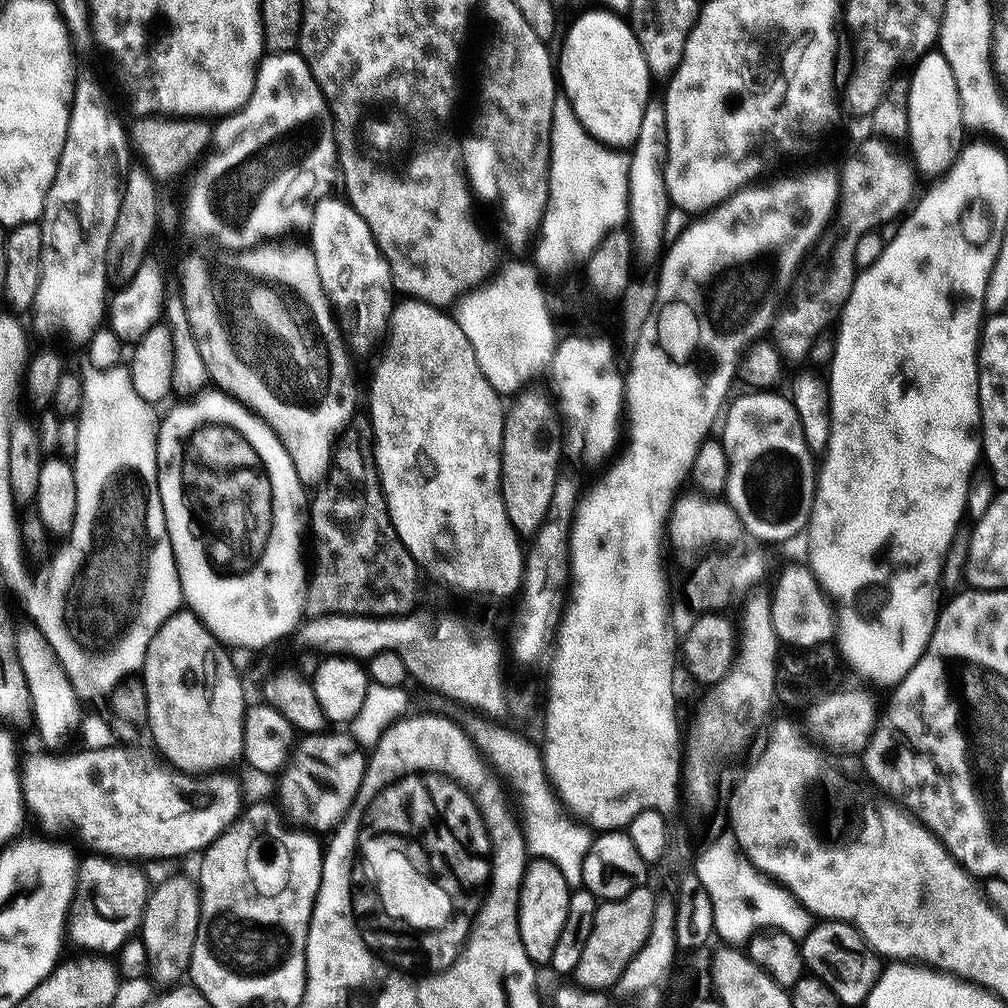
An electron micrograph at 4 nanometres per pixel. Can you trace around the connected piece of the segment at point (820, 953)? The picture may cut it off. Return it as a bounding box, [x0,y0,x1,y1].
[800,920,882,1005]

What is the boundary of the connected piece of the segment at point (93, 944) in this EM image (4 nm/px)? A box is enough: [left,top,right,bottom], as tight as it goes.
[66,854,150,954]

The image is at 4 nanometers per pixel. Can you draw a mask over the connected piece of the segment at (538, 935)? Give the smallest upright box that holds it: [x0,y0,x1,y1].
[520,858,570,966]

